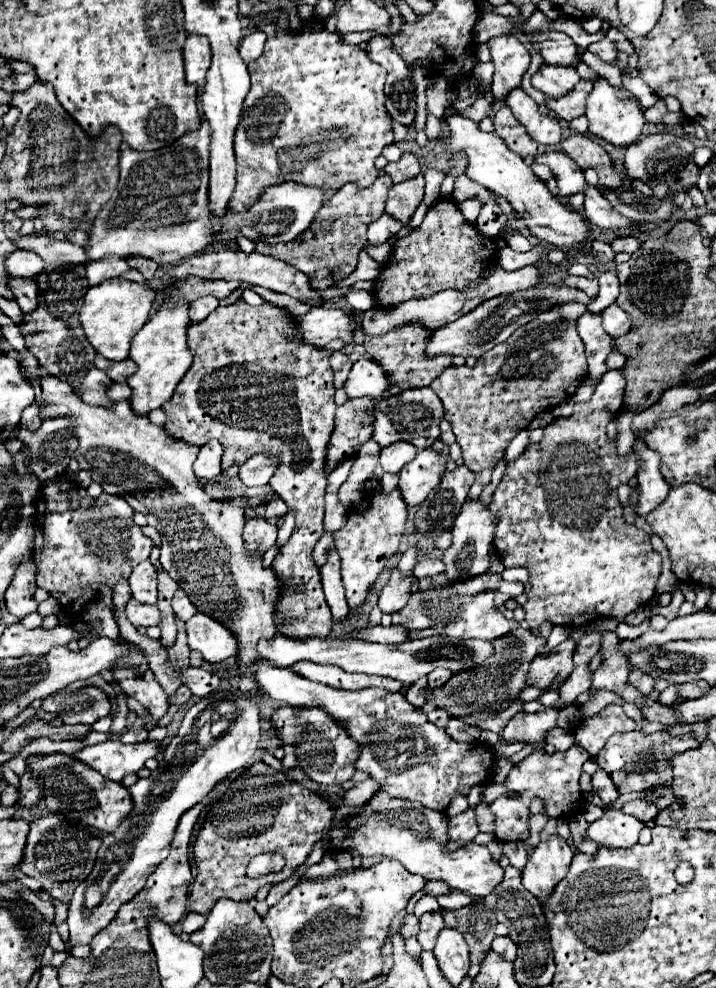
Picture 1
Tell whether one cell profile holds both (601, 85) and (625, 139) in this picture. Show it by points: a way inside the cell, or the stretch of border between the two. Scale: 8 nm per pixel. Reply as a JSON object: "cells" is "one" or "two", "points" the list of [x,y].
{"cells":"one","points":[[611,114]]}

